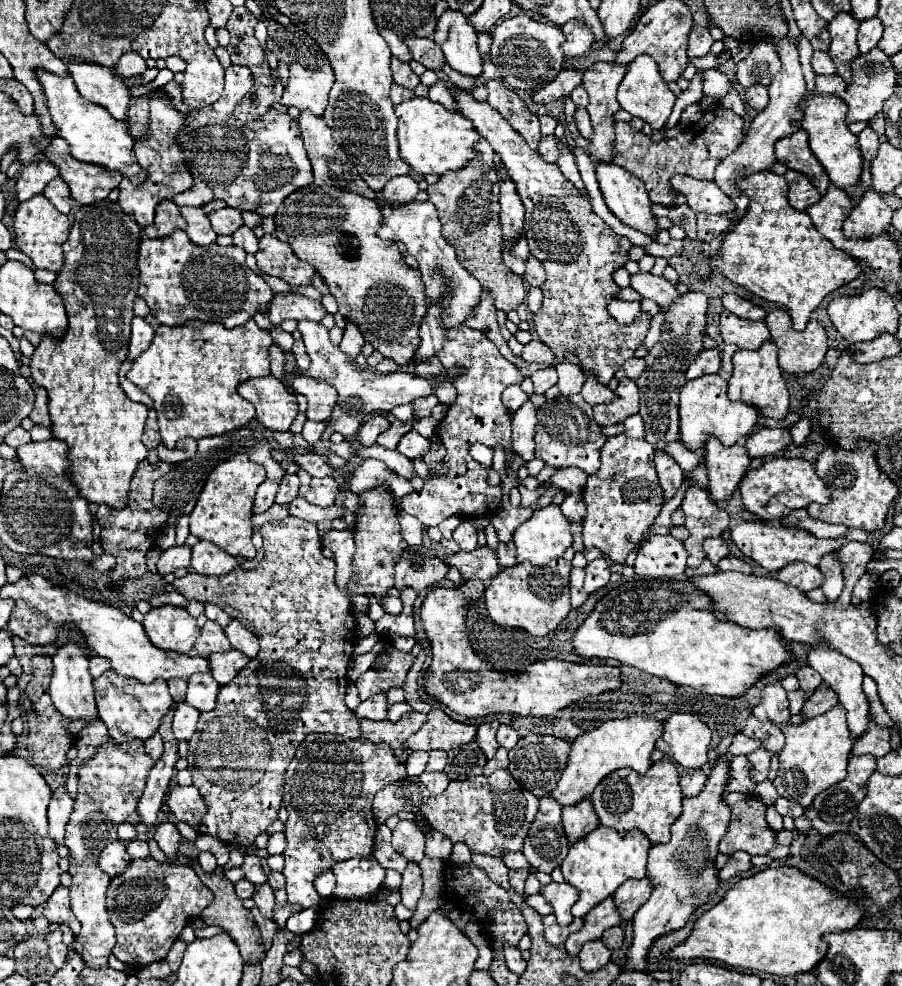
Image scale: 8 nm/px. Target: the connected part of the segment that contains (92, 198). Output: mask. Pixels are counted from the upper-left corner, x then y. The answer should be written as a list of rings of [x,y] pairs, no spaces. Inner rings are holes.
[[[61,145],[47,147],[45,157],[59,167],[61,177],[69,183],[71,197],[81,205],[93,205],[107,199],[107,195],[117,189],[123,179],[121,173],[101,169],[99,165],[79,163],[75,157],[69,155],[67,147]]]

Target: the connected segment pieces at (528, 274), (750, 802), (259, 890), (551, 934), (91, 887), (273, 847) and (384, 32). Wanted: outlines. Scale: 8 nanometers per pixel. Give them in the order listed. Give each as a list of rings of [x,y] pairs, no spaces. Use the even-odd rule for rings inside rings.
[[[533,255],[527,257],[527,271],[525,271],[523,279],[525,279],[531,287],[543,287],[543,283],[545,283],[543,265],[541,265],[541,261],[537,261]]]
[[[727,793],[723,801],[731,807],[731,821],[725,837],[719,843],[719,851],[725,855],[733,855],[735,851],[745,851],[749,855],[767,855],[773,847],[777,847],[777,835],[765,821],[767,807],[753,795],[747,793]]]
[[[269,883],[255,887],[255,895],[253,895],[253,901],[255,901],[255,905],[259,907],[259,911],[261,911],[265,917],[273,917],[275,895],[273,895],[273,889],[269,887]]]
[[[545,915],[543,927],[545,927],[545,939],[549,945],[563,945],[571,933],[575,933],[583,927],[583,919],[573,919],[571,925],[561,927],[561,925],[557,925],[557,921],[551,915]]]
[[[129,741],[129,743],[105,743],[93,759],[89,759],[79,769],[79,791],[75,799],[73,813],[65,827],[65,845],[69,847],[69,875],[71,875],[71,911],[75,913],[77,921],[81,923],[79,935],[73,939],[73,949],[83,957],[87,967],[101,969],[107,967],[107,959],[115,947],[115,933],[113,925],[109,925],[105,913],[105,891],[109,887],[111,877],[101,871],[97,859],[99,851],[105,849],[107,843],[117,839],[117,827],[121,823],[139,823],[137,803],[145,789],[145,779],[151,771],[155,761],[145,753],[143,741]]]
[[[283,832],[272,834],[266,847],[270,855],[282,854],[286,848],[287,841]]]
[[[379,27],[379,33],[381,33],[381,37],[387,41],[393,57],[397,57],[399,61],[405,61],[405,63],[411,61],[411,53],[409,53],[409,49],[403,45],[403,39],[399,39],[399,37],[397,37],[393,31],[389,31],[389,29],[381,29],[381,27]]]

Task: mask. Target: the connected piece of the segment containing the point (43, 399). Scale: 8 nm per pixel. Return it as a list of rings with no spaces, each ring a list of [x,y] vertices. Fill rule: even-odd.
[[[39,385],[33,387],[37,399],[35,399],[35,407],[29,415],[29,419],[37,425],[43,425],[43,427],[51,427],[51,419],[49,419],[49,411],[47,411],[47,391]]]

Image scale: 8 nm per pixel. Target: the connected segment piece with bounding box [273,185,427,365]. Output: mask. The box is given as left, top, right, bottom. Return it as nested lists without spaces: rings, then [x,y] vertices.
[[[307,185],[307,187],[301,187],[301,189],[293,191],[289,197],[285,197],[285,201],[279,205],[279,209],[277,209],[277,213],[275,213],[273,219],[275,219],[275,233],[273,233],[273,235],[275,235],[279,241],[289,243],[291,249],[293,249],[293,253],[295,253],[301,261],[307,261],[307,263],[311,263],[311,265],[317,269],[317,273],[321,275],[321,279],[327,283],[329,293],[337,299],[337,303],[339,303],[339,313],[341,313],[343,317],[347,317],[351,323],[355,323],[355,325],[361,329],[363,337],[365,337],[383,357],[393,359],[397,365],[407,365],[407,363],[411,361],[411,357],[415,355],[417,347],[419,347],[419,325],[421,325],[421,321],[423,321],[423,317],[425,317],[425,311],[427,311],[427,307],[425,307],[425,287],[423,287],[423,281],[421,281],[421,271],[407,267],[407,263],[405,263],[403,255],[399,253],[397,245],[395,245],[393,241],[383,241],[383,239],[377,237],[377,229],[379,229],[379,225],[381,225],[381,211],[377,209],[375,199],[365,199],[365,197],[361,197],[361,195],[357,195],[357,193],[351,193],[351,191],[345,191],[345,189],[337,189],[337,187],[333,187],[333,185]]]

